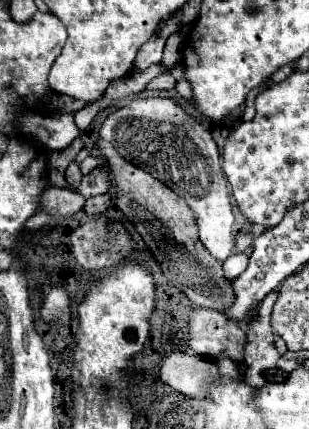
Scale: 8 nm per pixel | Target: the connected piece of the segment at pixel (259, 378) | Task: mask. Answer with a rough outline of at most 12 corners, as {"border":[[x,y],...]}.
{"border":[[278,291],[264,297],[248,323],[242,381],[264,385],[264,371],[276,367],[270,327]]}

